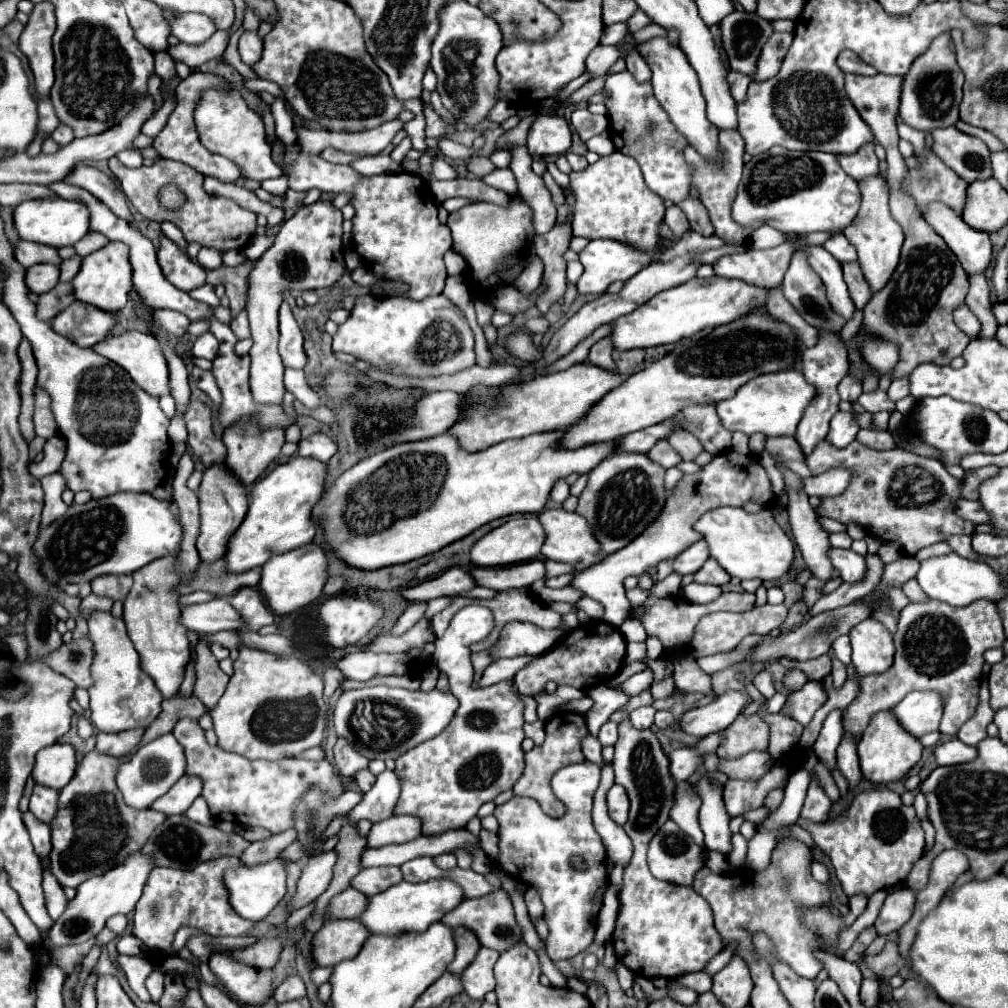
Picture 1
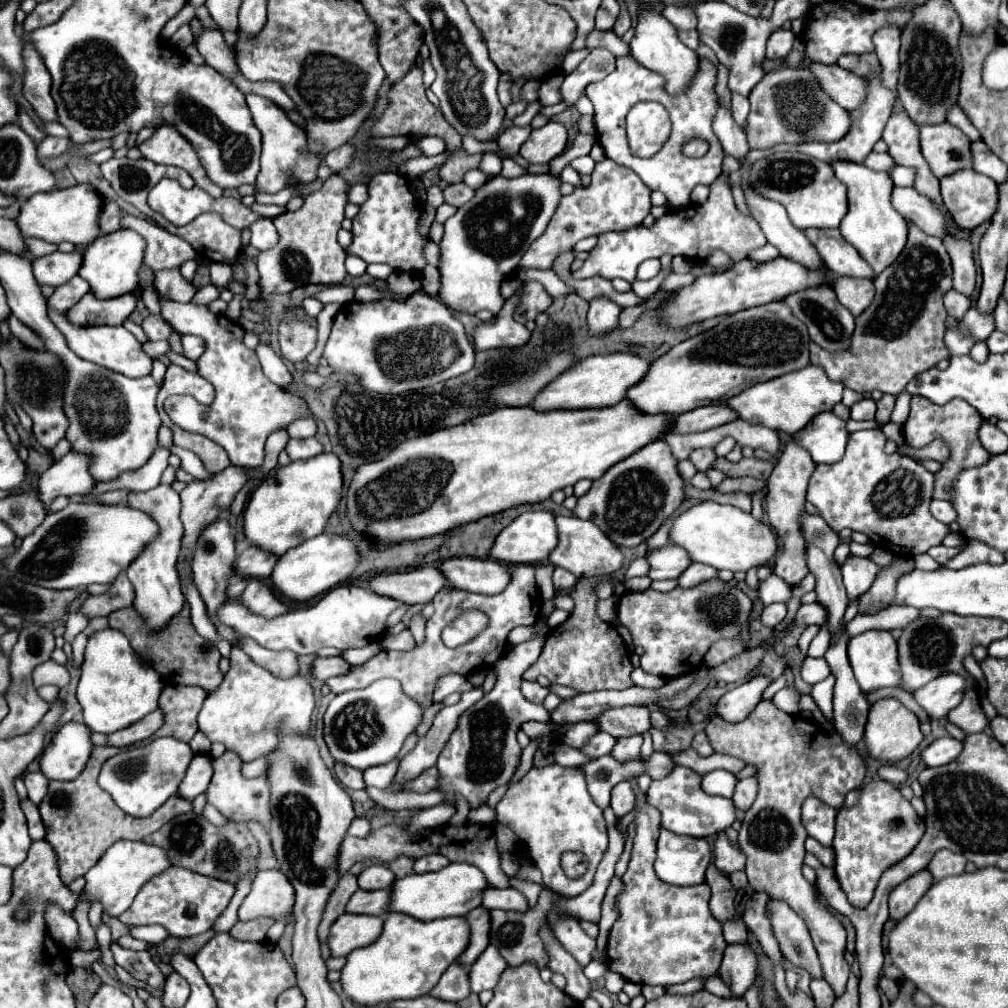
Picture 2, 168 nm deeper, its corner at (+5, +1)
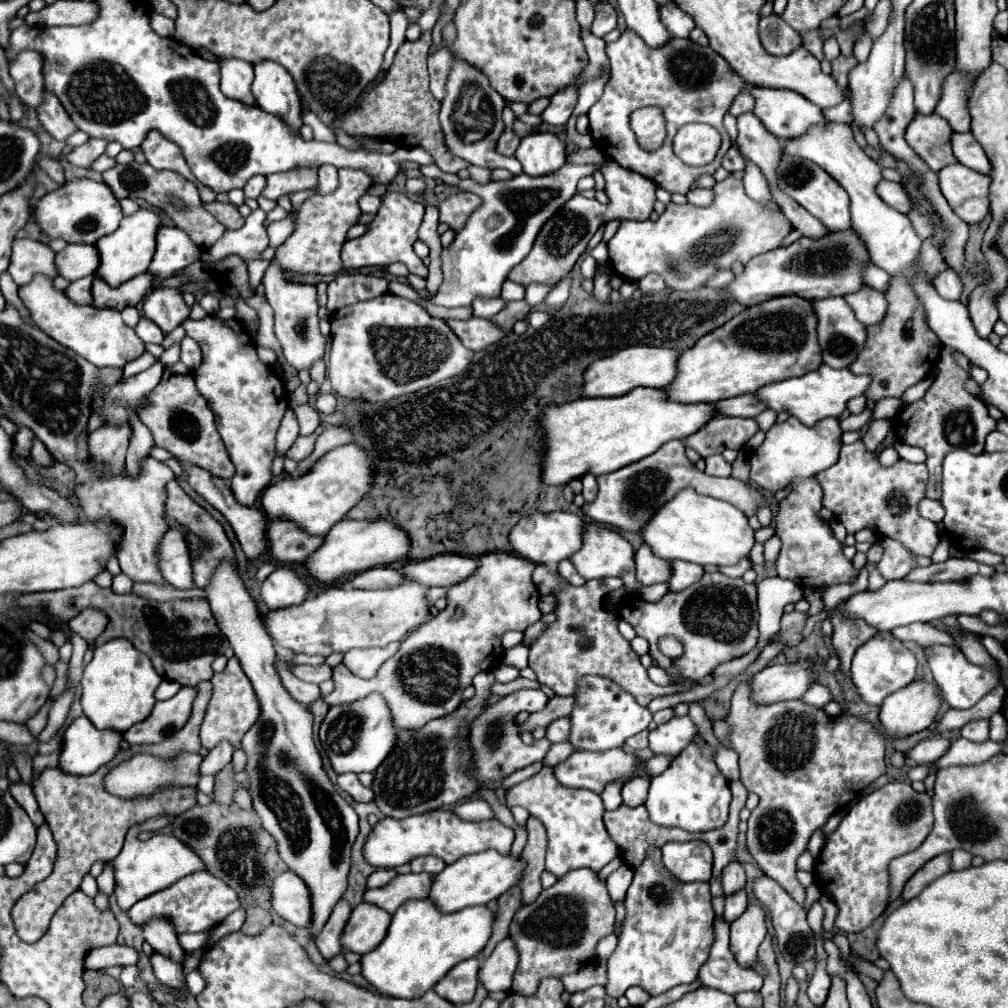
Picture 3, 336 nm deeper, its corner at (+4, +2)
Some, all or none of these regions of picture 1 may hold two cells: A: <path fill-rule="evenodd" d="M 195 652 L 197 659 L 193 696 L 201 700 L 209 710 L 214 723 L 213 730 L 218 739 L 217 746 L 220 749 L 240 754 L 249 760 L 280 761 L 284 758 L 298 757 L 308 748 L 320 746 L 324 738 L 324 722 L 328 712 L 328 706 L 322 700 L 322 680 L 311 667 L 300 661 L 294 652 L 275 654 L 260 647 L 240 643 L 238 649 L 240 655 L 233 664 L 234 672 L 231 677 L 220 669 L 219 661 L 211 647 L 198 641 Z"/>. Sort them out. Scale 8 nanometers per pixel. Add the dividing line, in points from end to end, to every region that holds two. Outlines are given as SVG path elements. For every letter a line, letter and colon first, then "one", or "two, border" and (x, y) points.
A: two, border (230, 677), (219, 700), (209, 710)

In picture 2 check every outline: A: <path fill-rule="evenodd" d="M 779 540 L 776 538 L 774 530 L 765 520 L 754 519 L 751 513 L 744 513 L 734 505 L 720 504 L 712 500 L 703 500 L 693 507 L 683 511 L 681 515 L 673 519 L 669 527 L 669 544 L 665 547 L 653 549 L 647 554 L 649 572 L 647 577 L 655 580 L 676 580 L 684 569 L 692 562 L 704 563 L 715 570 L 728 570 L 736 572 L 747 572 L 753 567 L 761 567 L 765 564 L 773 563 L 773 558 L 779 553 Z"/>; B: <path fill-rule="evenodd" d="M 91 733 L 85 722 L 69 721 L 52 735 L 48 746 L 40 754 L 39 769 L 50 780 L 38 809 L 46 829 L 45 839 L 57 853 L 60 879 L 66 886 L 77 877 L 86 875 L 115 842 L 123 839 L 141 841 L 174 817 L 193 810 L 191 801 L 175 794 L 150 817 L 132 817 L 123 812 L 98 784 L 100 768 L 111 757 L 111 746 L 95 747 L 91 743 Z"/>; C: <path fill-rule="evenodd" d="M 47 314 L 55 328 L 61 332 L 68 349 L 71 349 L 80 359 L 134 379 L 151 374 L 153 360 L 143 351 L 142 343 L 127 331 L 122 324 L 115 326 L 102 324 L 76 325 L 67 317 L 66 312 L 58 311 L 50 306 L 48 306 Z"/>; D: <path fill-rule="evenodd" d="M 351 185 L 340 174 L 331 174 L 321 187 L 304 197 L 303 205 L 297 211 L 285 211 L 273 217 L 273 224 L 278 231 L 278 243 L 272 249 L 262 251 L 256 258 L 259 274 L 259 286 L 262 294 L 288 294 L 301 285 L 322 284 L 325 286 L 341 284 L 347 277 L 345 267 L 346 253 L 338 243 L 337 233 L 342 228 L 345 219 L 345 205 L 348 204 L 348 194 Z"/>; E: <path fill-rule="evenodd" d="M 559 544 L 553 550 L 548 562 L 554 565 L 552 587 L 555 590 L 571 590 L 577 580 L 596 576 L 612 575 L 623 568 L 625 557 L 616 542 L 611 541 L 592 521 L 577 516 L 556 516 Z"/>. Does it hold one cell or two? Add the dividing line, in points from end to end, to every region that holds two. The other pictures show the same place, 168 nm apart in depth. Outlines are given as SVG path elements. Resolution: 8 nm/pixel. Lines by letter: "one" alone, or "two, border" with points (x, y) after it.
A: two, border (669, 544), (675, 544), (680, 547), (690, 558), (691, 562)
B: two, border (96, 747), (83, 770), (76, 777), (71, 780), (50, 780)
C: one
D: one
E: two, border (554, 566), (558, 565), (566, 568), (577, 579)

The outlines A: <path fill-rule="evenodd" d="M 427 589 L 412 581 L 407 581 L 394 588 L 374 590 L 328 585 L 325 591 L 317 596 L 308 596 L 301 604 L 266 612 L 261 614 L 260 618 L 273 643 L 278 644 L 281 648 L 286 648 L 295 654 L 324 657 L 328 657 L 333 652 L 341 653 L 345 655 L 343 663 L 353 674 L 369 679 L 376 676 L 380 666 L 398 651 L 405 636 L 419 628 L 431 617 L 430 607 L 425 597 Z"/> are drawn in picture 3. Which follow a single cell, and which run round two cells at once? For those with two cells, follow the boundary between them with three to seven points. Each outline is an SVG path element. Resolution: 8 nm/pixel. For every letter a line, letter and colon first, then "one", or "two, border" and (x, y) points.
A: two, border (400, 641), (389, 642), (385, 646), (353, 648), (345, 654)

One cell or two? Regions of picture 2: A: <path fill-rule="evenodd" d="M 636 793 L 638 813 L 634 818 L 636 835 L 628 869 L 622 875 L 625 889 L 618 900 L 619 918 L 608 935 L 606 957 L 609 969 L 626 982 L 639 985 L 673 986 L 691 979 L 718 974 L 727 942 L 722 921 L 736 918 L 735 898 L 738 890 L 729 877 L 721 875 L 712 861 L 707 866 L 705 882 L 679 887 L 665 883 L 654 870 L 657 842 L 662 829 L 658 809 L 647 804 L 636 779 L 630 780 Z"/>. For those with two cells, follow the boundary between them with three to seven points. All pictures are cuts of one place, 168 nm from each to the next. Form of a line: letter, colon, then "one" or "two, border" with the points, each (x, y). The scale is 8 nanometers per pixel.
A: two, border (704, 883), (711, 892), (708, 901), (709, 910), (721, 922)

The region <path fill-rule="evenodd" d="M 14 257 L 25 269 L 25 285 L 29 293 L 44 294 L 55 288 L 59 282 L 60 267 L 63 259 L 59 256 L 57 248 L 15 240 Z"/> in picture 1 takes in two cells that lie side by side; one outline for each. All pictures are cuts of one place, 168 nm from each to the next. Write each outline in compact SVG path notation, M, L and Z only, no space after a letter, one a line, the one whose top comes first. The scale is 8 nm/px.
M16 239L15 243L14 257L24 269L36 264L53 264L57 267L63 264L57 248L21 239Z
M36 264L25 269L25 285L29 293L44 294L58 285L60 267L53 264Z

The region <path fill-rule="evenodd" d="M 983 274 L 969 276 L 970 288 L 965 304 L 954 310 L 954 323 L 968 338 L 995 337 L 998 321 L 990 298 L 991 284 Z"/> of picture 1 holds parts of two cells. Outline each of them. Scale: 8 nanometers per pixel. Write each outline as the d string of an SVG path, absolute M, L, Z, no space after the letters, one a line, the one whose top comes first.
M984 273L969 276L970 288L965 304L980 321L980 337L995 337L999 325L993 311L995 301L990 298L992 286L984 276Z
M958 306L953 313L954 323L968 338L975 339L980 337L981 325L977 316L970 311L968 306Z

